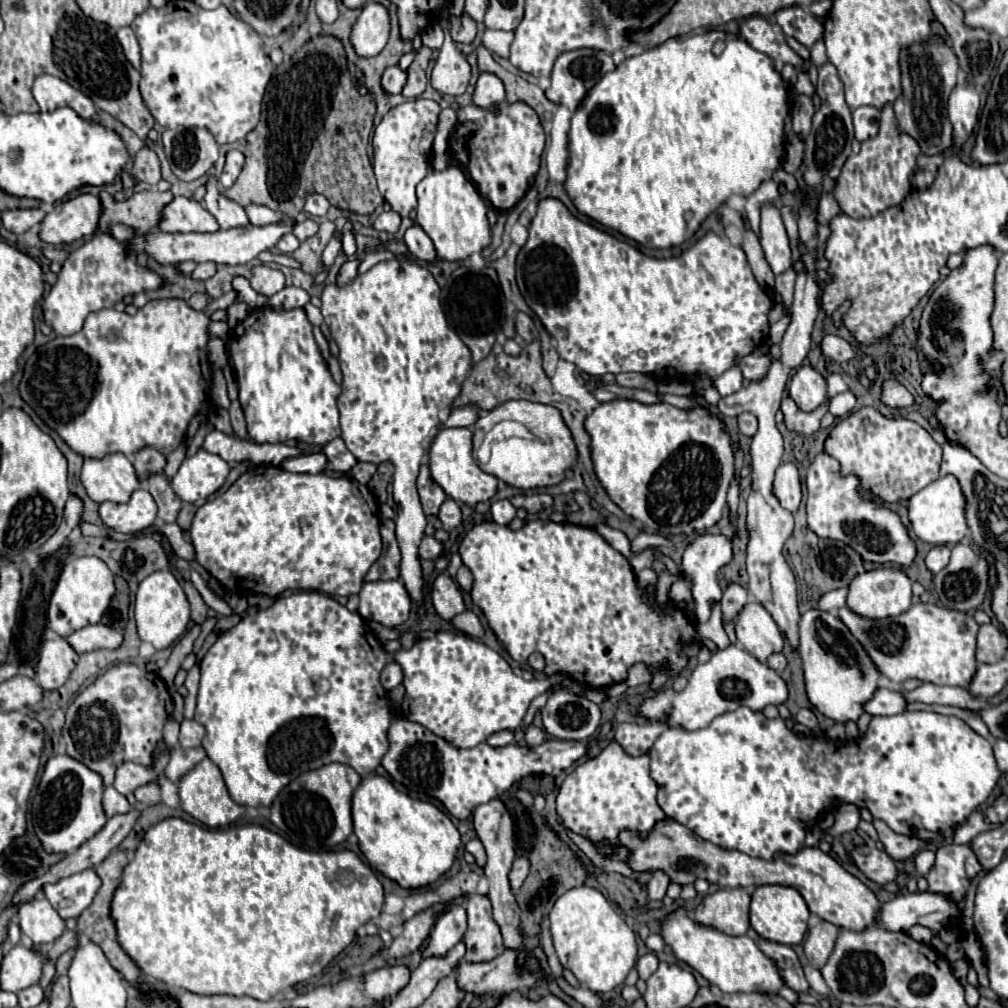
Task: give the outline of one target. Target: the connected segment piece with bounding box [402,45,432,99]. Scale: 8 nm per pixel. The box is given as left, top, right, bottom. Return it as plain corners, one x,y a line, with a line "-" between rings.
422,45
422,49
418,51
414,63
410,65
408,69
408,81
406,81
406,87
402,91
402,95
406,99
416,99
424,93
426,85
428,85
428,79
426,79
426,67
428,67
428,61
432,57
432,49

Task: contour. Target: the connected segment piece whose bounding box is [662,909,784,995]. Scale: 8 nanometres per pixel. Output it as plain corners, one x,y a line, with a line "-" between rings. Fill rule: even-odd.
678,909
672,915
668,915
668,919
662,927
662,937
672,947
672,951
676,953
676,957
680,961
694,967
704,979
718,985
726,993
758,991
764,995
776,995
784,987
780,969
776,967
776,963
770,957
766,957
760,951
760,947
754,939
750,939
746,935
730,937
712,927
700,927
700,925
696,925
696,921
692,921
688,917
688,913
684,909

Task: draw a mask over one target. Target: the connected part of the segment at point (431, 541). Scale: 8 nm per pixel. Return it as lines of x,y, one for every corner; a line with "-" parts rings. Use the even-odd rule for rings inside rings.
424,537
420,543
420,557
432,559
432,557
438,557
438,553
442,553
442,543
434,537

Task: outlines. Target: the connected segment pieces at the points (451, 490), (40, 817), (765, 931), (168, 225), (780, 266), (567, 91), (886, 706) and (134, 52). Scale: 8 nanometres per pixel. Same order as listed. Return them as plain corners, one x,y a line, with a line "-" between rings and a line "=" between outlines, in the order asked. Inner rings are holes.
458,427
458,429
442,429
430,449
428,449
428,457
430,457
430,473
432,479
446,491
446,495
450,495
456,501
462,501
466,505
476,505
482,501
488,501
496,495
498,489
498,479
490,473
484,473
478,463
472,457
472,431
466,427
=
54,755
40,779
32,799
32,823
48,853
70,853
92,839
108,821
102,809
102,777
70,755
=
760,885
752,893
752,903
750,903
750,925
756,931
758,937
770,939
776,943
784,945
796,945
802,943
806,929
808,929
808,905
804,897
794,889
786,885
=
174,197
164,209
162,209
162,219
158,223
160,231
218,231
216,219
194,199
186,197
=
770,203
762,205
760,229
762,229
760,243
762,243
762,249
766,253
768,265
772,267
772,271
776,275
788,271
792,267
792,249
790,249
786,229
784,229
782,219
780,219
778,207
774,207
=
576,49
576,51
566,51
562,53
556,63
554,63
554,69
552,69
552,83
550,87
546,89
546,97
552,101
552,103
558,103
558,105
564,105
568,107
570,111
576,111
584,97
588,95
588,91
602,79
602,75
614,71
614,61
608,53
604,51
596,51
596,49
=
876,689
876,695
864,703
864,711
870,715
896,715
906,709
906,699
898,691
=
122,27
122,29
118,29
116,37
118,37
120,45
122,45
122,51
124,51
126,59
128,59
136,69
140,69
140,45
138,45
138,41
136,41
134,31
132,31
130,27

